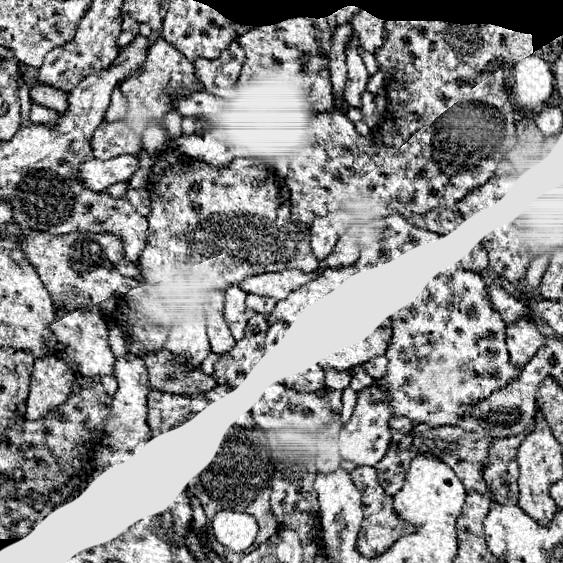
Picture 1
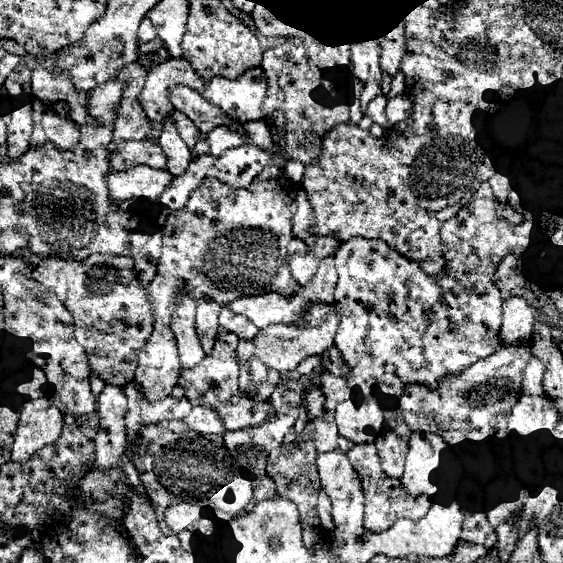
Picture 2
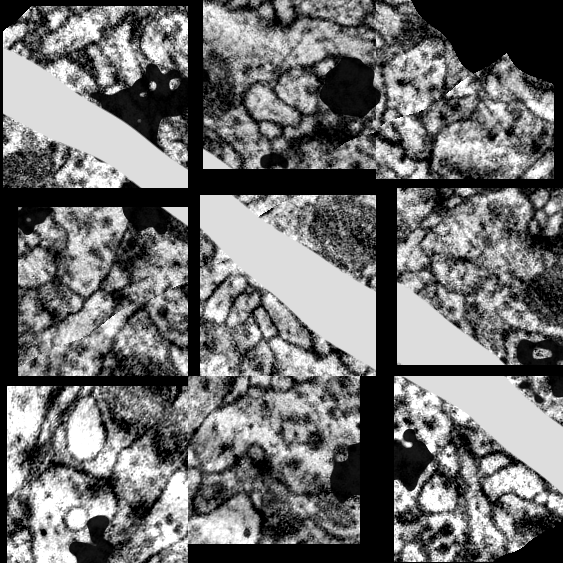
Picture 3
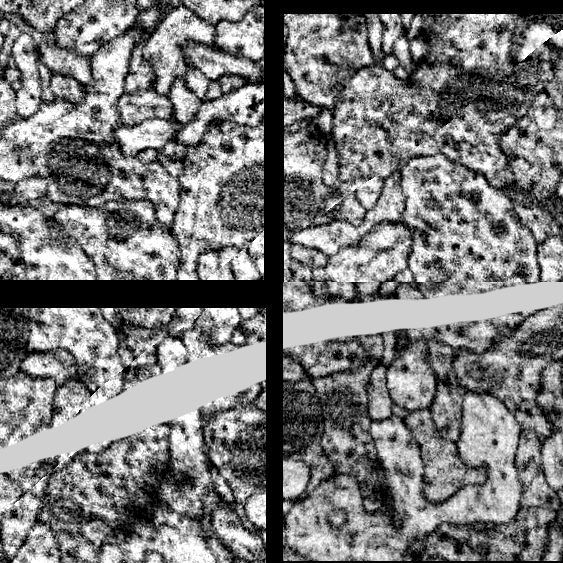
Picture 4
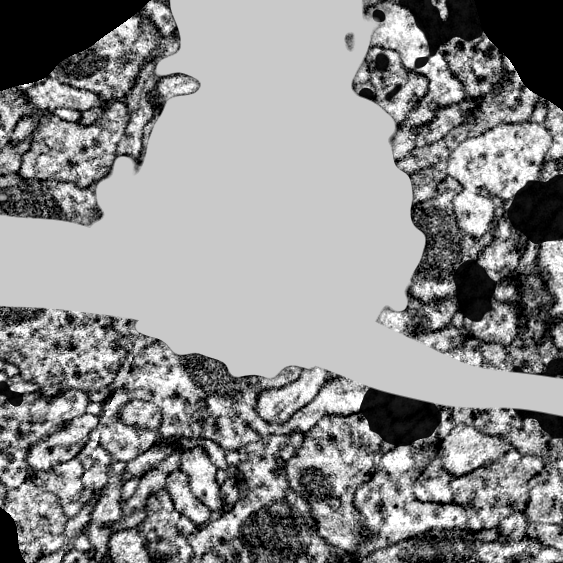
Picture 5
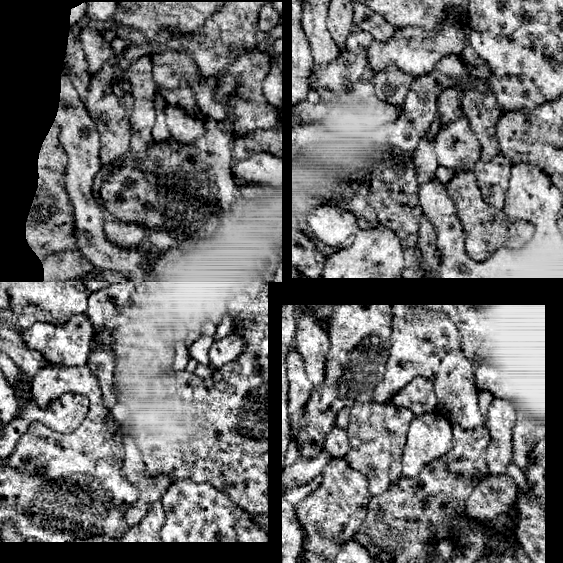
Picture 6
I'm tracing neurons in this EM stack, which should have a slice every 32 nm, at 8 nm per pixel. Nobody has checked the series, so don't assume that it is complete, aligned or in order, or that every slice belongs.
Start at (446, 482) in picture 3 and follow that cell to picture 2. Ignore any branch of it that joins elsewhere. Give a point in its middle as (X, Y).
(518, 318)

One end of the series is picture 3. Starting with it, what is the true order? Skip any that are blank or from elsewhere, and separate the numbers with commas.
3, 1, 4, 2, 6, 5

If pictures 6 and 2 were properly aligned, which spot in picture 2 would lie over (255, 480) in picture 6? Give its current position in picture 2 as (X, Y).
(428, 238)

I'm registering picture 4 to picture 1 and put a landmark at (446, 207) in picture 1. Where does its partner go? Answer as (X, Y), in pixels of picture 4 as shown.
(483, 144)

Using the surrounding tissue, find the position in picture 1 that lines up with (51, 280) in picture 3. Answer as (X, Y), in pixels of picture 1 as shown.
(70, 379)

